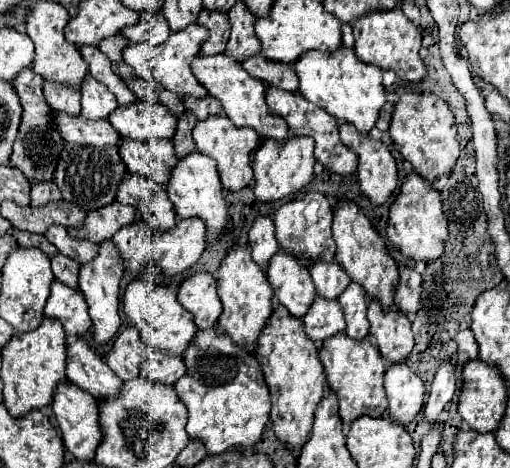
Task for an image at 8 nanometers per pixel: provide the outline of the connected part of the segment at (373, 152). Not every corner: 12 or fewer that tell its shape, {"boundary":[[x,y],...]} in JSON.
{"boundary":[[340,125],[340,139],[360,159],[358,181],[372,205],[398,185],[396,161],[380,141]]}

